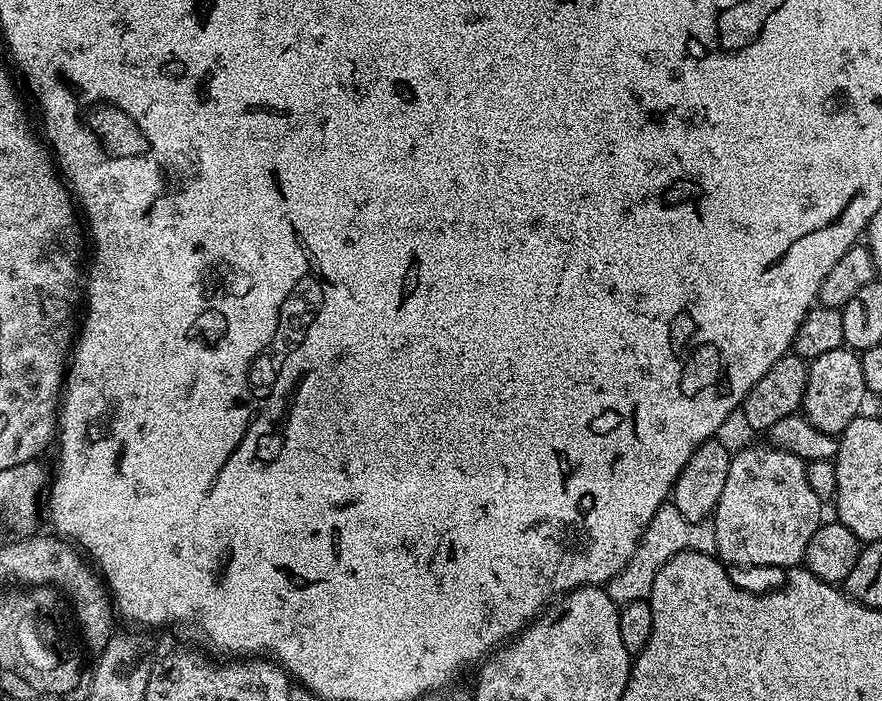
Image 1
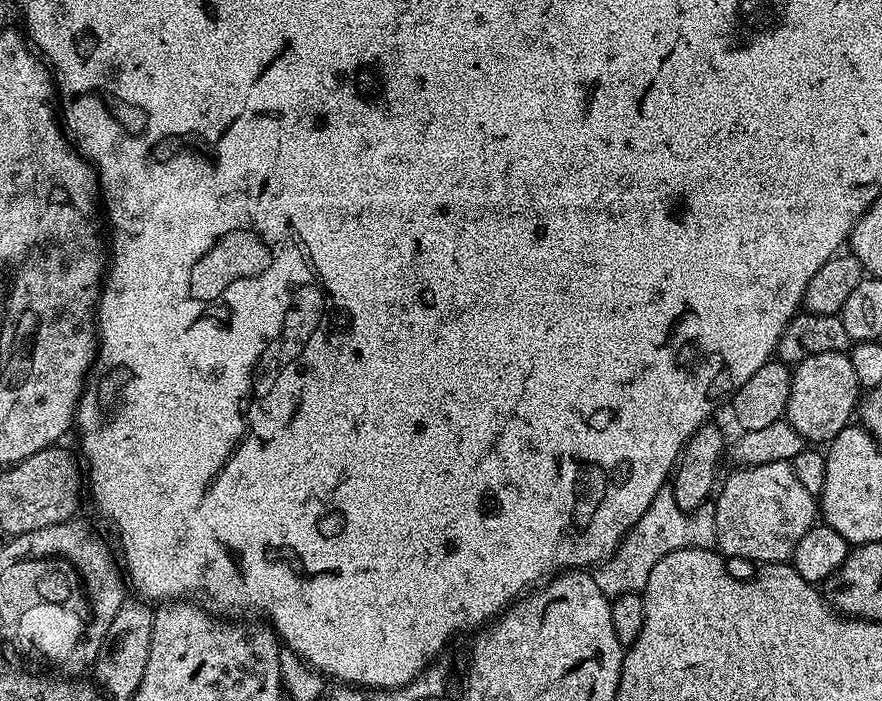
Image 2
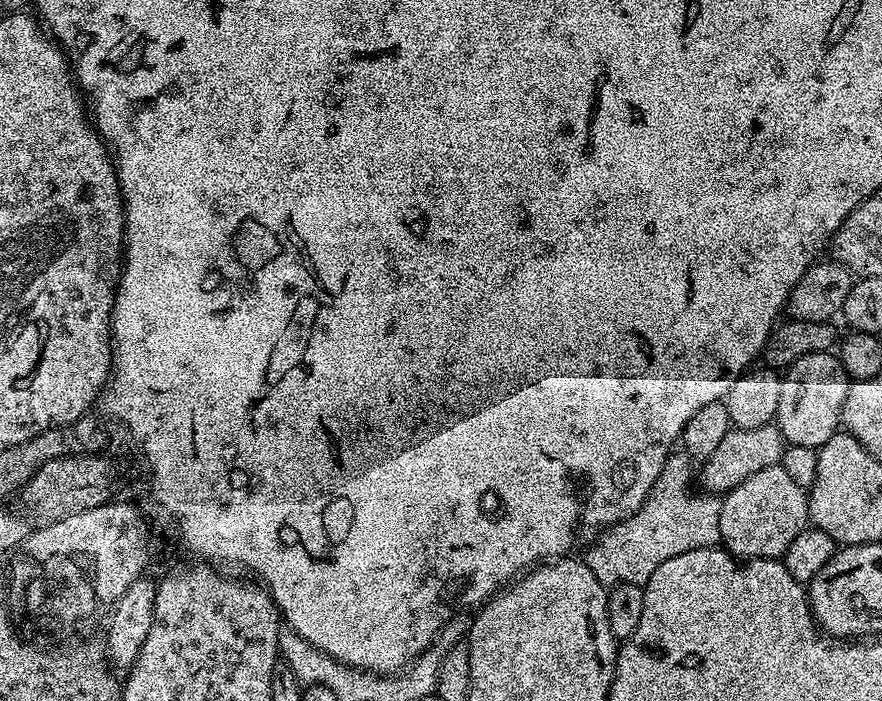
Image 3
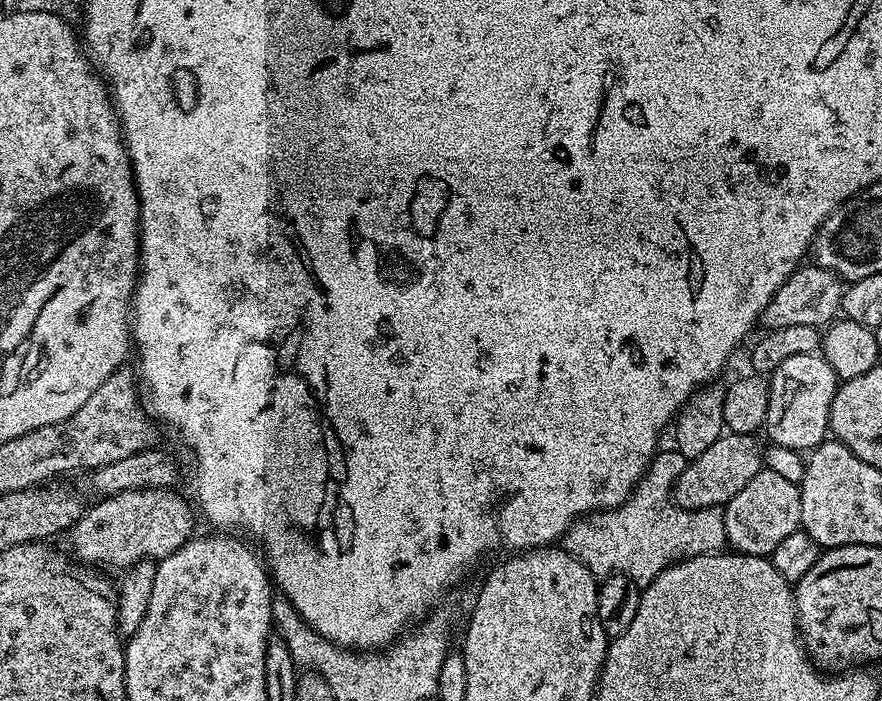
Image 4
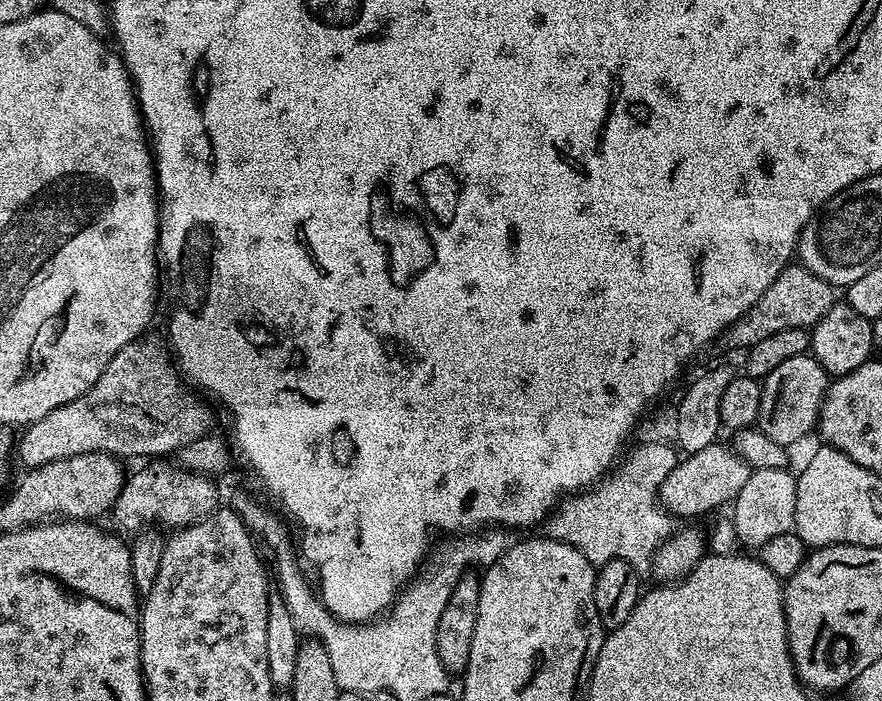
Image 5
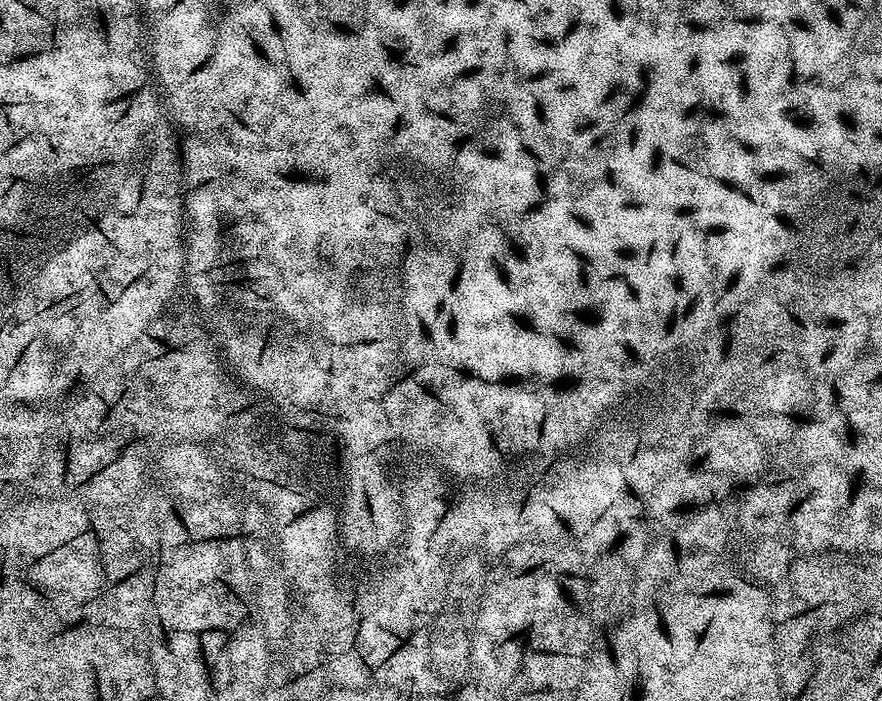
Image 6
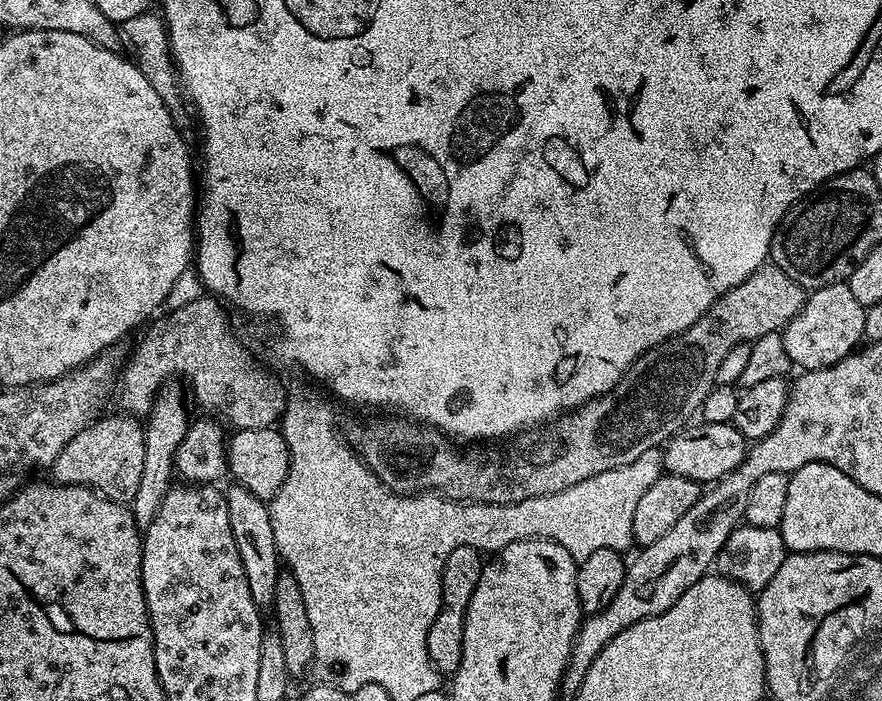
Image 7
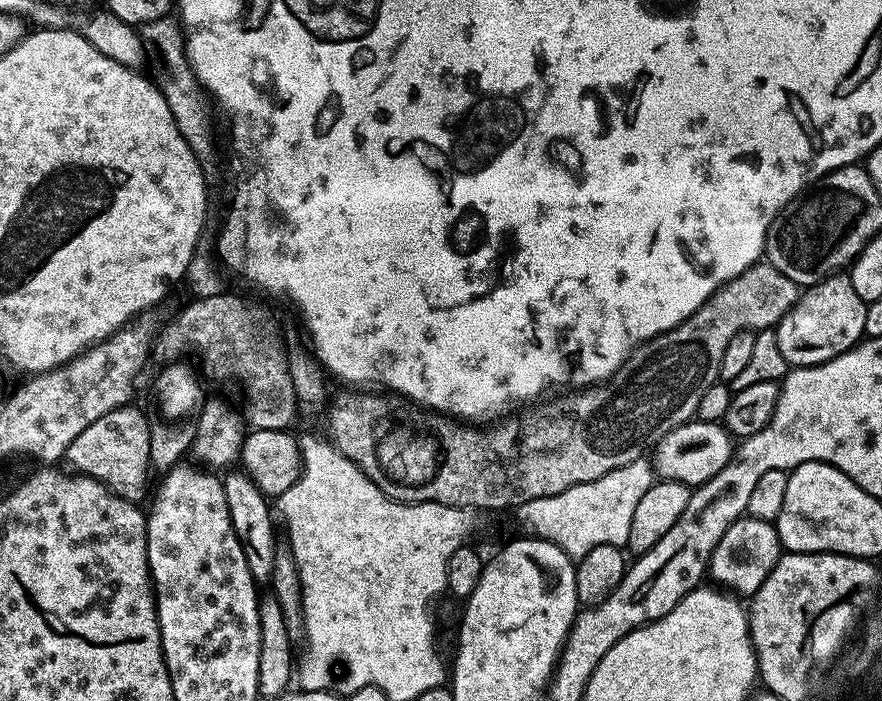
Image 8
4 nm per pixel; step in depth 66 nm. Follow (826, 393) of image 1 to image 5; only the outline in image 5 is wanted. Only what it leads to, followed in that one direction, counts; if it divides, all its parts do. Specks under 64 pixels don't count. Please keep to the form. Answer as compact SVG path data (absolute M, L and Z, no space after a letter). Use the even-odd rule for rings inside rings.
M811 354L789 358L786 362L782 362L782 366L770 370L770 374L765 376L762 381L761 404L756 418L759 431L764 432L766 438L774 438L774 442L785 446L793 446L792 444L798 443L811 428L813 431L817 427L820 407L825 394L828 392L829 383L828 373L824 371L822 365L817 363Z

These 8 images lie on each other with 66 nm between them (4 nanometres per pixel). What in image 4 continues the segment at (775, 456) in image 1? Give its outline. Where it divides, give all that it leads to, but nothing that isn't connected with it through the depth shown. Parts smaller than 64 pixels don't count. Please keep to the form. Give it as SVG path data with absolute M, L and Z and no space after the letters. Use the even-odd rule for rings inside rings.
M762 470L734 494L727 504L723 505L724 521L726 522L726 538L728 544L741 556L766 556L771 557L774 550L778 550L781 544L789 534L801 531L800 519L802 518L802 502L800 501L800 490L794 482L786 482L782 474Z

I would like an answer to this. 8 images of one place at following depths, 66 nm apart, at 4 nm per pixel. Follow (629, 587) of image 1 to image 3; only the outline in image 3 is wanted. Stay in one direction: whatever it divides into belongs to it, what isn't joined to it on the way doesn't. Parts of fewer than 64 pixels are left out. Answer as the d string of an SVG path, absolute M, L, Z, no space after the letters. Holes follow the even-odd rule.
M673 451L668 457L666 466L662 474L658 474L658 482L654 482L652 493L645 498L642 506L630 518L620 520L617 524L612 524L603 529L587 545L586 562L590 570L598 578L598 582L605 586L615 586L618 584L639 584L643 585L666 562L666 558L674 558L674 554L686 554L686 550L698 550L699 548L714 548L720 544L720 515L722 514L722 499L716 494L699 494L691 496L688 493L688 483L693 483L694 468L692 472L693 457L683 451Z

